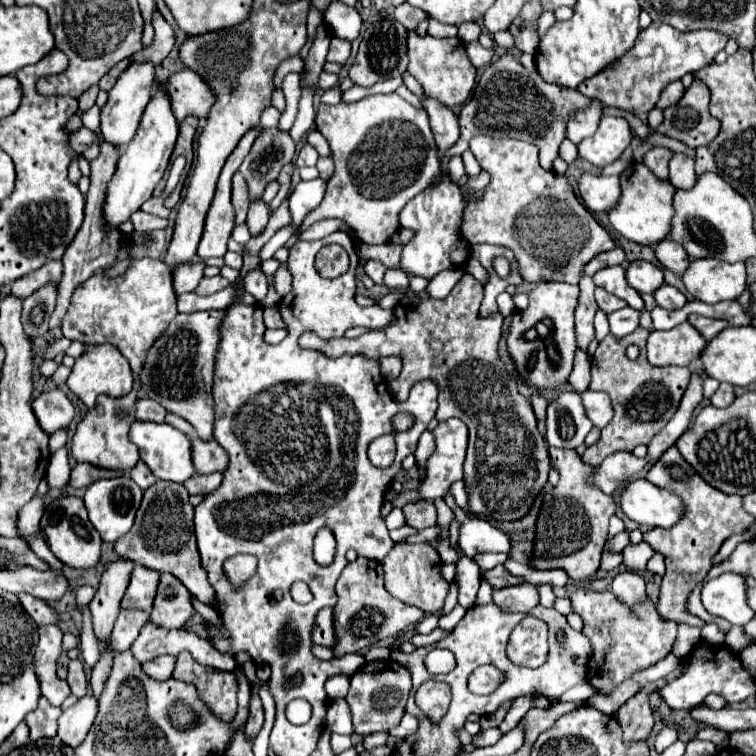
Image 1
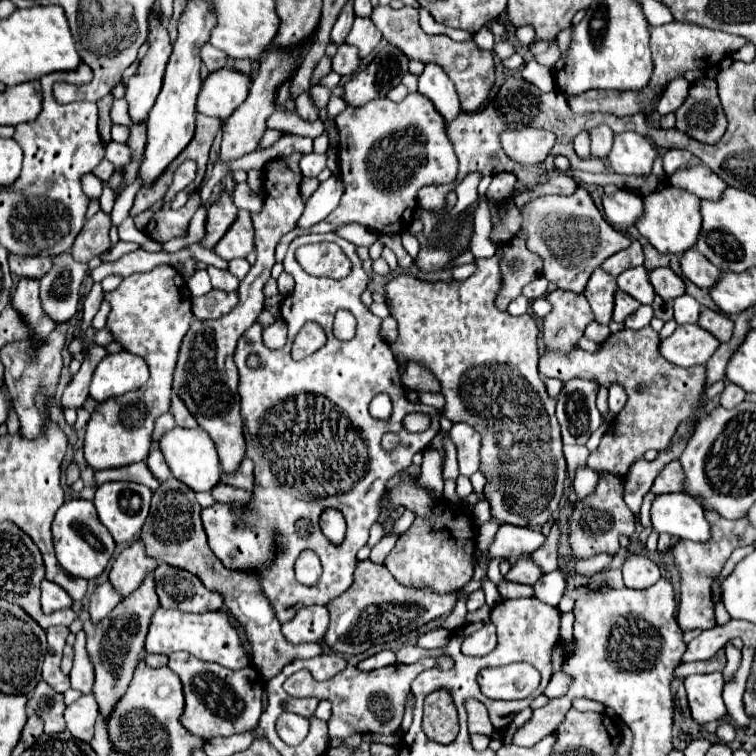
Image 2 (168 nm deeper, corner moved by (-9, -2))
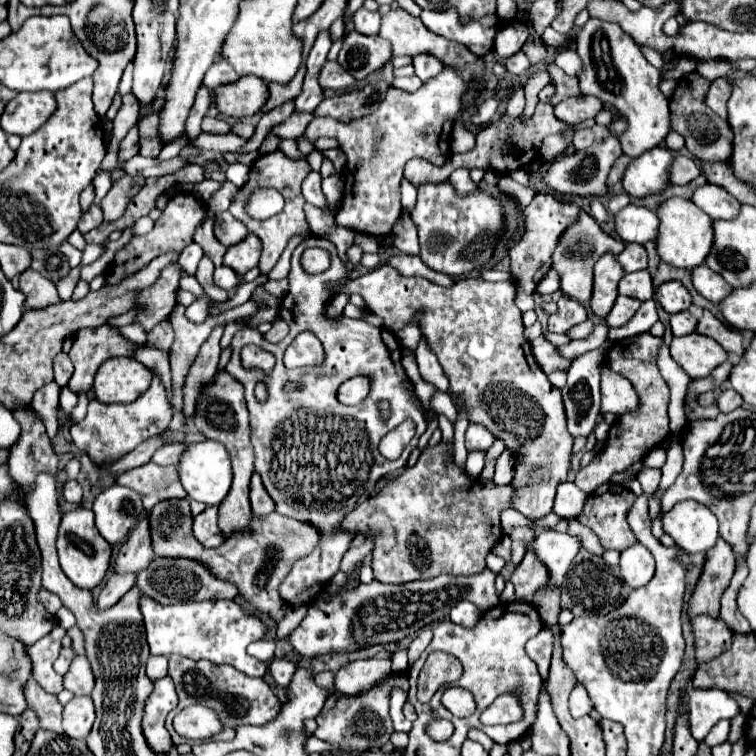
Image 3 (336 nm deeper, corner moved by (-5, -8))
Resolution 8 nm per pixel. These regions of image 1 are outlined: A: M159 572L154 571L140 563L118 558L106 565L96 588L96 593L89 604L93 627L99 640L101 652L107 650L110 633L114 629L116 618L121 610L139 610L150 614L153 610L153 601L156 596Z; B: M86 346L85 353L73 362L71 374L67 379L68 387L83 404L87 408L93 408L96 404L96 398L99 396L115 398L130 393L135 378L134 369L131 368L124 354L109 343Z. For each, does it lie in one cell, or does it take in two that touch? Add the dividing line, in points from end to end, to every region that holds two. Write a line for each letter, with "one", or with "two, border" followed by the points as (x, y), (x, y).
A: two, border (135, 564), (132, 567), (129, 582), (119, 603), (121, 609)
B: one

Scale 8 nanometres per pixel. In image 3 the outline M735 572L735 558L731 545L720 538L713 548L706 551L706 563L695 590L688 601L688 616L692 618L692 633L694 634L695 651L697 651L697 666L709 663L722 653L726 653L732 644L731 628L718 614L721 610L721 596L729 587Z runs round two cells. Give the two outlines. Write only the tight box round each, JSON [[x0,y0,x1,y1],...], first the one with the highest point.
[[688,538,735,618],[692,615,732,666]]

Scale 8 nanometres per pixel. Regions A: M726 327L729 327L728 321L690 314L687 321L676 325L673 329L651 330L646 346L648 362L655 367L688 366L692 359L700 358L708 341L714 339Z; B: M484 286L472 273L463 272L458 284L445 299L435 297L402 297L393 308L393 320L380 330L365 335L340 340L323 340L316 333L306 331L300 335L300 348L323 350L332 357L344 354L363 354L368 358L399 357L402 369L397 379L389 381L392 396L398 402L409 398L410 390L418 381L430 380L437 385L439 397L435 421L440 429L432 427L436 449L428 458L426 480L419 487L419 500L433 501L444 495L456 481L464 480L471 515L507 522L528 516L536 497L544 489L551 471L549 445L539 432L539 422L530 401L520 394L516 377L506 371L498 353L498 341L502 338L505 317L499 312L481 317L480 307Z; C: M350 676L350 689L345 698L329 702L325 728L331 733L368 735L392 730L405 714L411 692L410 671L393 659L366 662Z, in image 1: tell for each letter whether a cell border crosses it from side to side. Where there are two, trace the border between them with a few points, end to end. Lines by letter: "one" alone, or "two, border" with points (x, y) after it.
A: two, border (688, 320), (697, 330), (708, 340)
B: two, border (437, 423), (449, 417), (456, 417), (465, 424), (468, 434), (462, 465), (463, 479)
C: two, border (345, 698), (350, 715), (355, 732)

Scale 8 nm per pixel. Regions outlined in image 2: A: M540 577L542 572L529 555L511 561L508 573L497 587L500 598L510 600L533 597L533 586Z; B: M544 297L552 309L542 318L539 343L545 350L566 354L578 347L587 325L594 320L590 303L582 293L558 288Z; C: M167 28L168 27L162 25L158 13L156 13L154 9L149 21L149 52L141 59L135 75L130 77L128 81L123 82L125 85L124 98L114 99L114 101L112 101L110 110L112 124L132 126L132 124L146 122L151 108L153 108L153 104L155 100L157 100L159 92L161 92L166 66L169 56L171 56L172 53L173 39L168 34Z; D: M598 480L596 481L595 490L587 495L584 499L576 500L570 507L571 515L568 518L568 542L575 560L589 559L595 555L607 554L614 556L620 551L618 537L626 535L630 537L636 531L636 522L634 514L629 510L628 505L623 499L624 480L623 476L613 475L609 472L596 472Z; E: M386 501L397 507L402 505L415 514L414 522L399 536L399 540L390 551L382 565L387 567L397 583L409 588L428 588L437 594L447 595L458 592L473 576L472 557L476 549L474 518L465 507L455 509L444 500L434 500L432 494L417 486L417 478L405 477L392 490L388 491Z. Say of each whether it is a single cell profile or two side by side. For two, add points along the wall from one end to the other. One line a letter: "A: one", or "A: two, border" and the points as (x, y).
A: two, border (504, 580), (507, 579), (512, 582), (530, 584), (532, 586)
B: one
C: two, border (124, 98), (127, 103), (128, 116), (132, 123)
D: one
E: one

